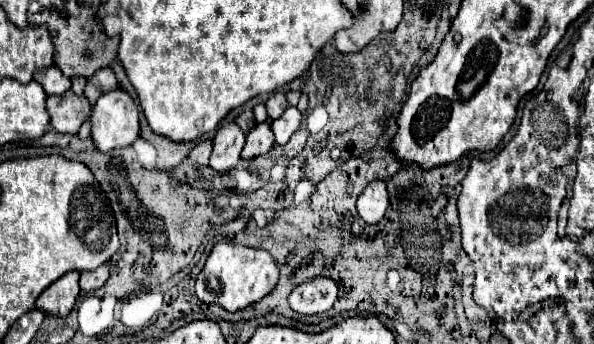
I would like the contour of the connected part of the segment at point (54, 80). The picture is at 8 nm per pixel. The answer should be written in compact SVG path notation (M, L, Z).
M49 66L43 70L37 70L33 76L47 94L63 94L71 88L71 80L67 76L63 76L63 72L59 72L59 68Z

